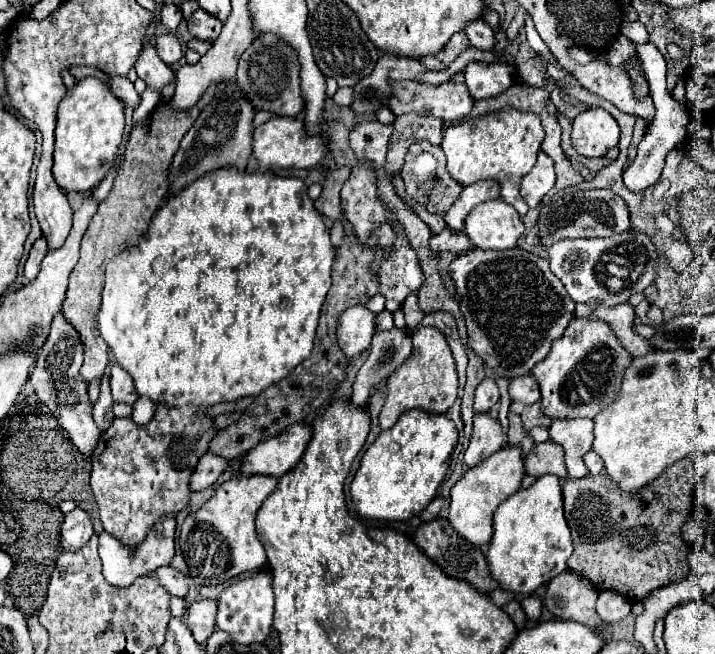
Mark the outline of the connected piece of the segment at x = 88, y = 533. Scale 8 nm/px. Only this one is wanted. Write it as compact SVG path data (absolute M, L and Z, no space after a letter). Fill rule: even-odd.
M75 508L73 512L65 516L65 522L61 526L61 548L63 550L77 552L89 542L91 536L93 536L93 522L85 510Z

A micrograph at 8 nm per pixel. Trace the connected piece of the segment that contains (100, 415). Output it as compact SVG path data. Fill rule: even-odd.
M103 376L103 380L101 380L101 394L99 394L99 400L95 402L95 406L93 406L93 420L95 420L95 424L105 432L109 426L111 426L111 422L113 422L113 410L111 410L111 390L110 390L110 382L107 376Z

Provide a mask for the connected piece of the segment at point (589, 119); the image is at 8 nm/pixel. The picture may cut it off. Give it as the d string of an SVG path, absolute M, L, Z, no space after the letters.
M589 108L573 122L571 142L585 158L601 158L619 142L619 124L603 108Z

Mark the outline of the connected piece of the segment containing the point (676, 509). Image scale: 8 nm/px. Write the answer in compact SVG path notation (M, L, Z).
M691 456L639 492L615 492L615 482L607 474L565 480L561 490L565 518L575 544L567 566L591 580L597 590L615 590L633 602L645 600L661 586L685 580L691 546L681 538L681 526L693 506L693 486Z

